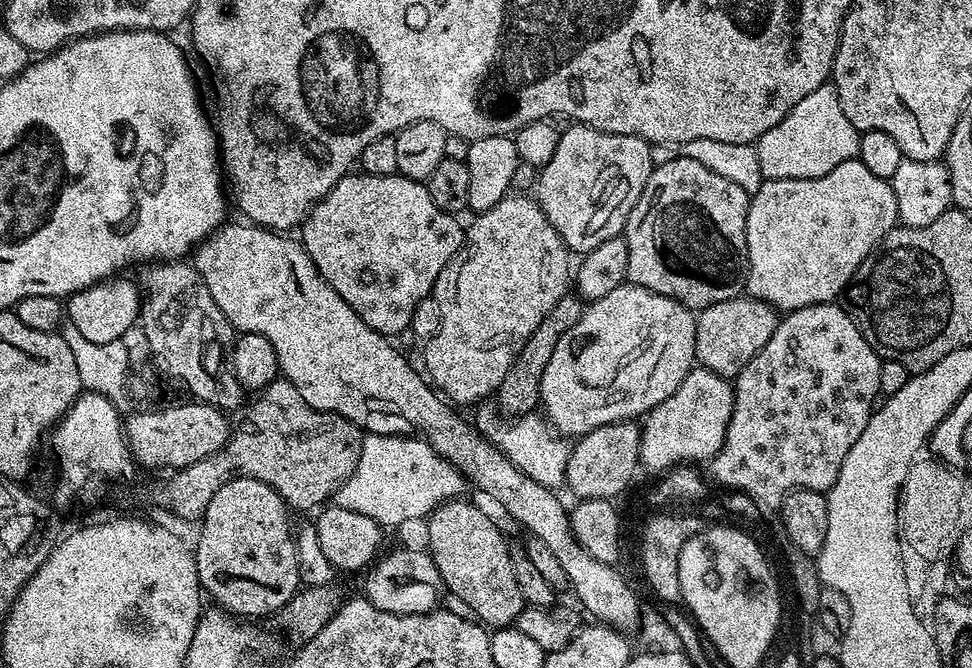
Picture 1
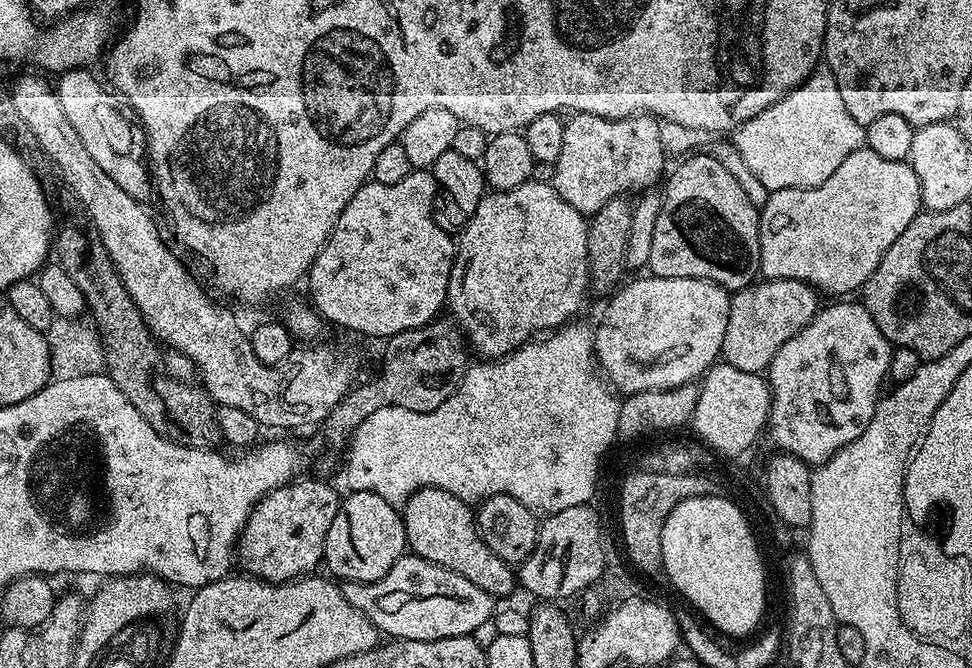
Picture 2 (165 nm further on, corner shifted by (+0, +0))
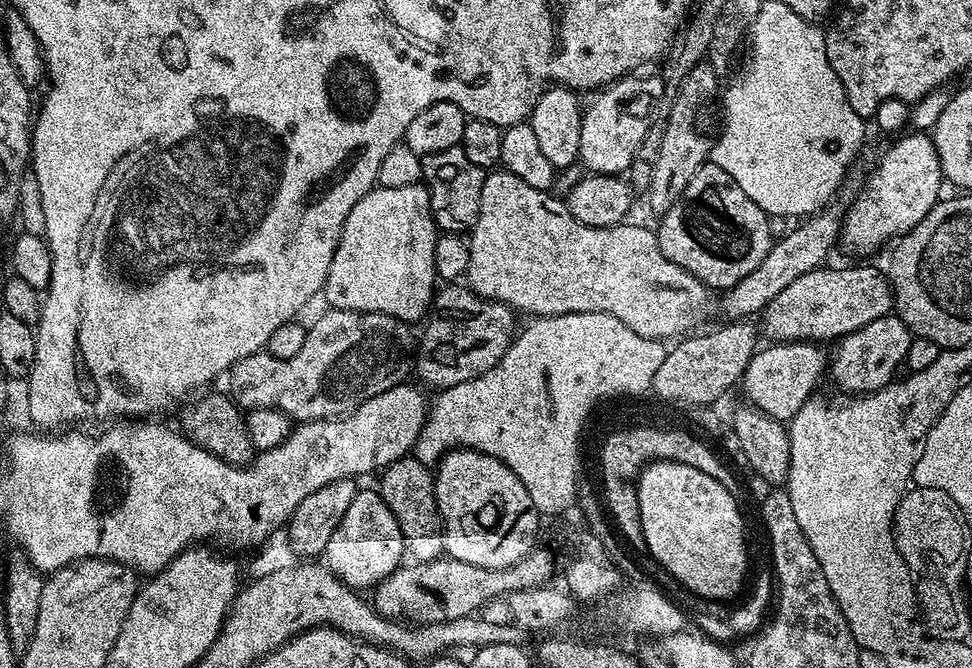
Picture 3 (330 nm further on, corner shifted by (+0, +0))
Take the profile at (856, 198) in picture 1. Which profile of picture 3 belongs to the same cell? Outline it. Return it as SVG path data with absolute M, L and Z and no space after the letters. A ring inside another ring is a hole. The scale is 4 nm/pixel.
M912 135L916 136L899 137L901 140L881 158L880 165L869 174L868 181L843 213L840 240L860 258L867 257L867 252L878 251L888 239L909 232L941 199L940 163L931 135Z

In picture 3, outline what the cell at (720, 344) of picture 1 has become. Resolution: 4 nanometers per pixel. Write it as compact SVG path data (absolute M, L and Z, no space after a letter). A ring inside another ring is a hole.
M860 262L857 268L821 266L790 282L774 302L764 307L763 335L765 332L772 342L835 342L841 336L862 330L862 326L870 326L870 322L878 322L878 318L889 315L894 308L892 285L881 269L879 272L864 263L868 262Z

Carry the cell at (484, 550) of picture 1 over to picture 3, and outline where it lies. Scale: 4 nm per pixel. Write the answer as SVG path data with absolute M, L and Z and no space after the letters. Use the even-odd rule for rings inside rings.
M409 454L387 464L379 473L380 497L386 502L390 514L402 530L405 553L413 561L438 560L445 555L444 527L440 521L440 511L436 508L436 481L429 465Z

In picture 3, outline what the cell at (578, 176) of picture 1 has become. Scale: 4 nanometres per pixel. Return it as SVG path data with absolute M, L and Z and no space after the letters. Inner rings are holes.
M621 75L603 90L597 91L592 105L583 109L579 163L585 164L589 173L601 176L627 173L638 146L642 146L642 138L646 138L646 130L652 121L655 103L663 92L664 82L659 75L628 75L632 76Z

